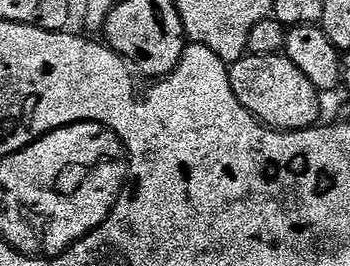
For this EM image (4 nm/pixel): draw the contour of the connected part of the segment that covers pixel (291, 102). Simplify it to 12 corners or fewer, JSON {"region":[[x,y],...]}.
{"region":[[286,55],[230,64],[233,93],[260,123],[304,131],[319,92]]}

